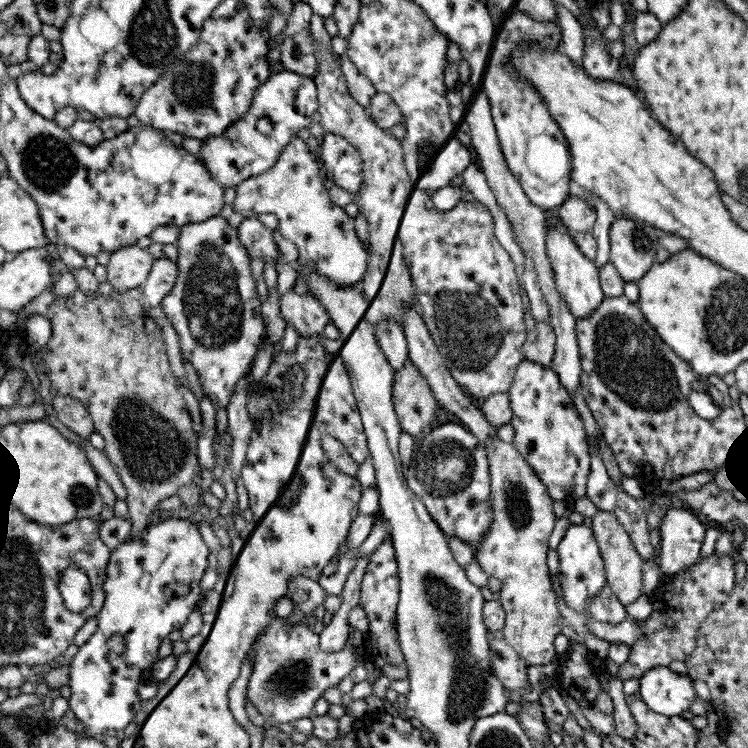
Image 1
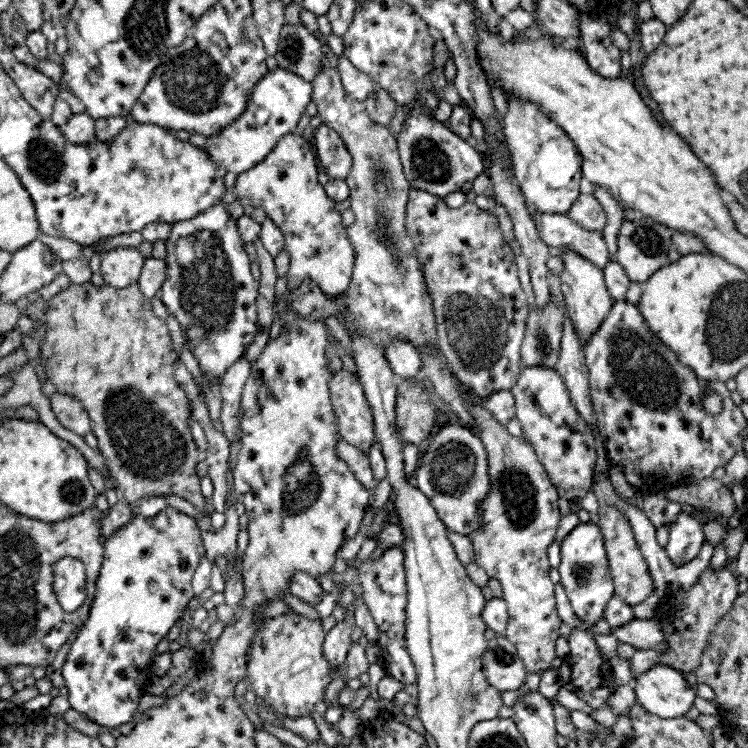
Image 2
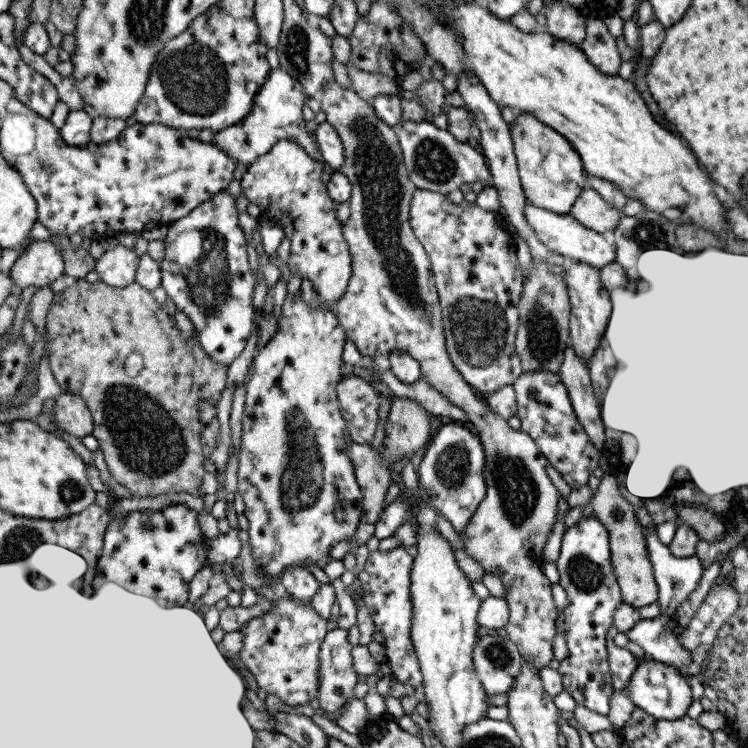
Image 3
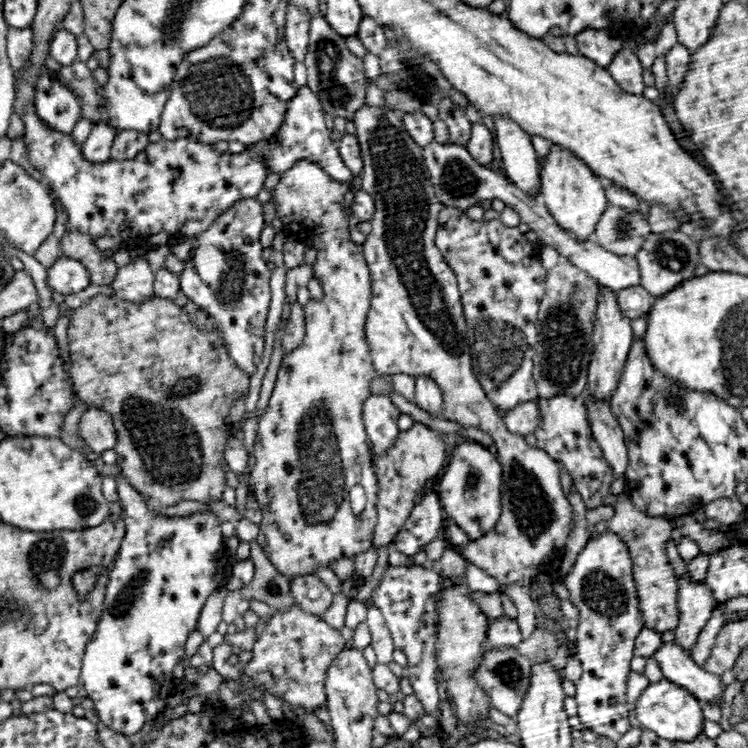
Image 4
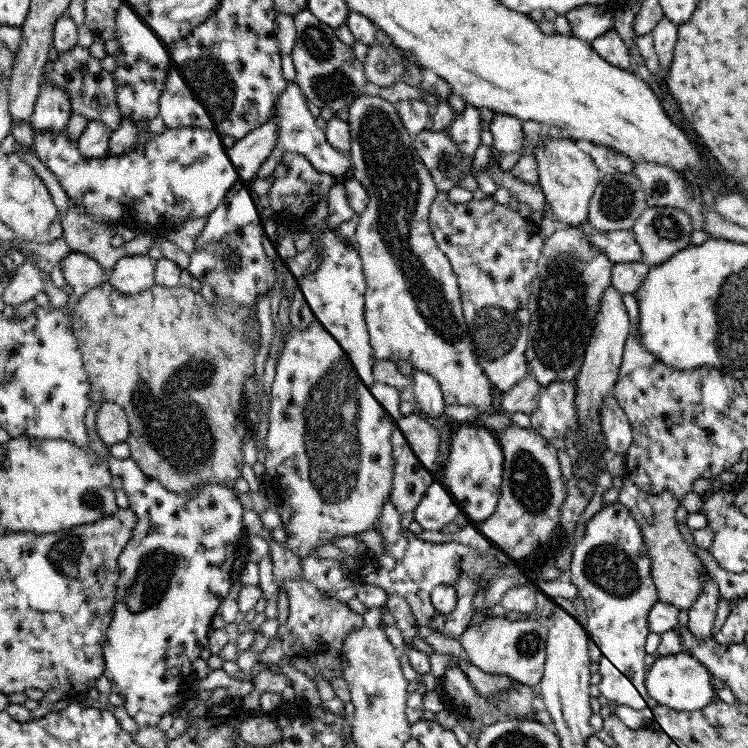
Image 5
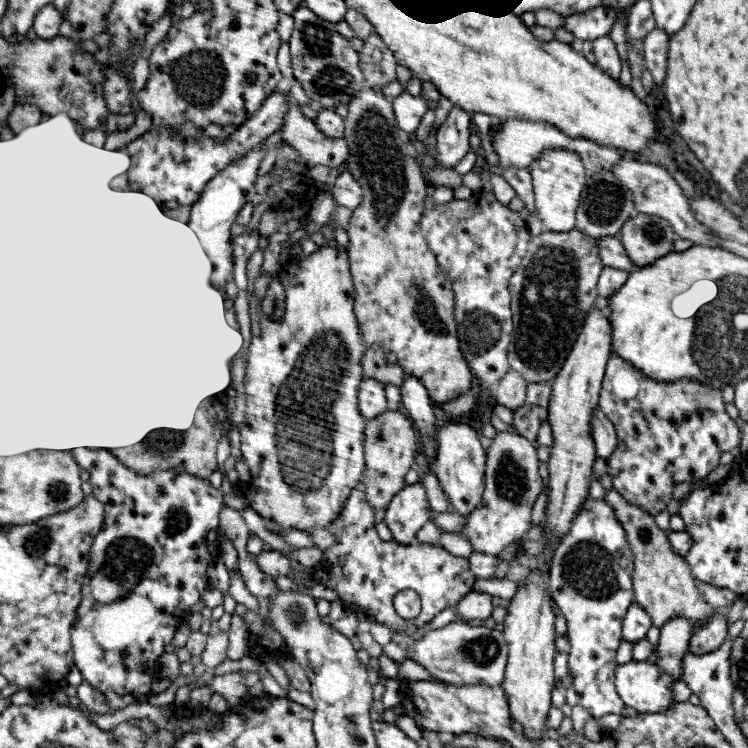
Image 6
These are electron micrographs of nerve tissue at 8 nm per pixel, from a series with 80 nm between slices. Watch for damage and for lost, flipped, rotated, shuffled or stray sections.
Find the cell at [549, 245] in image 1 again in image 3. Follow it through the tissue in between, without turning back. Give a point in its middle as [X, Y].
[591, 308]

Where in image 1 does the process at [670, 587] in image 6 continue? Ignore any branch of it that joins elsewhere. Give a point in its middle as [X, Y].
[622, 565]

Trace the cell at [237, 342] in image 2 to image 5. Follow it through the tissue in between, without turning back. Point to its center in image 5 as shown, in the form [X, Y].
[228, 255]

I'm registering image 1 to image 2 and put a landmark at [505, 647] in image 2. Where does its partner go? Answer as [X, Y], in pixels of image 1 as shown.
[501, 645]

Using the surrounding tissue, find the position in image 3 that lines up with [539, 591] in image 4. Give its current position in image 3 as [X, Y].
[523, 571]

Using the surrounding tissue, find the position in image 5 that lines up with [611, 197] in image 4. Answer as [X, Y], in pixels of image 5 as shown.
[602, 173]

